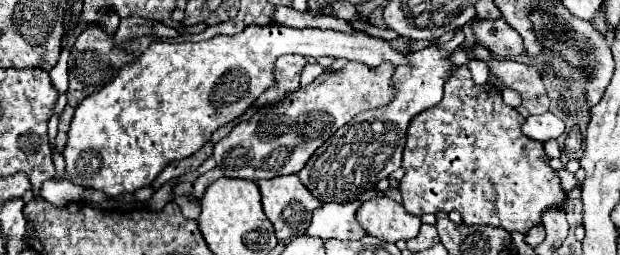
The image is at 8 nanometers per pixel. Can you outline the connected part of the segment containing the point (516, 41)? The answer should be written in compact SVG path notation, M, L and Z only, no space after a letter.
M480 19L472 25L472 33L480 45L498 57L510 59L522 55L522 37L504 19Z

